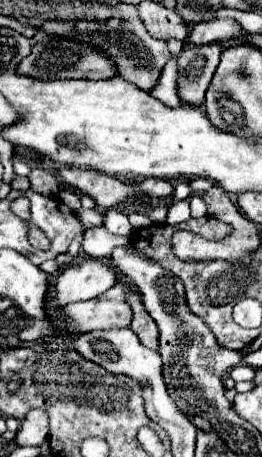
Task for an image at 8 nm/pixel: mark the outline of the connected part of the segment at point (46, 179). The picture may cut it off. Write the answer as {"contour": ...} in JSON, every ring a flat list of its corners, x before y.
{"contour":[[35,168,29,176,29,182,31,182,31,188,39,194,45,194,45,196,57,196,59,194,59,182,57,178,47,172,47,170,39,170]]}

